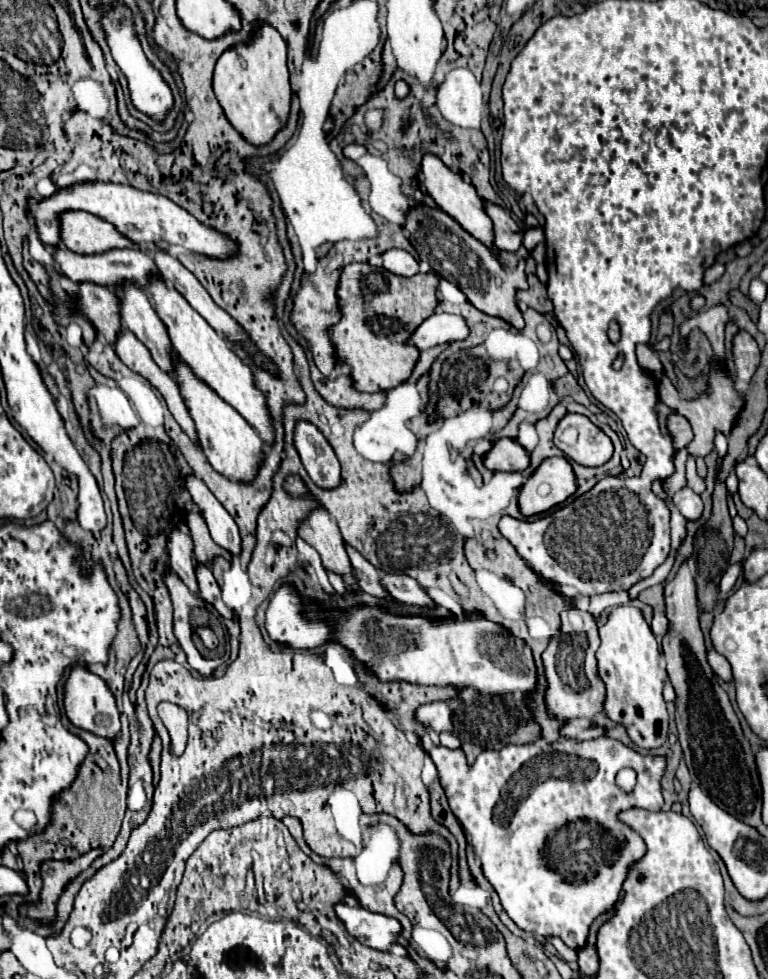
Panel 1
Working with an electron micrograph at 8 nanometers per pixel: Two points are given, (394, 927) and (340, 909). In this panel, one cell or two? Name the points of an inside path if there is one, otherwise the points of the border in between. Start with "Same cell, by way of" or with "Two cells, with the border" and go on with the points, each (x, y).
Same cell, by way of (371, 920)

